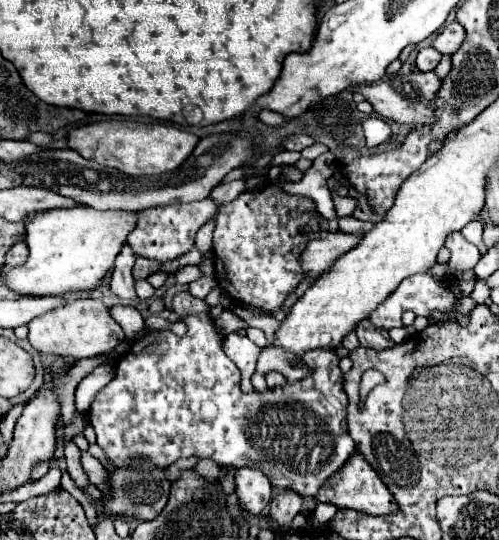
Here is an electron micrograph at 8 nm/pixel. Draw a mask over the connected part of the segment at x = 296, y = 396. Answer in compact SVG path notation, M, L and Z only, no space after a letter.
M190 315L182 321L188 325L184 337L172 331L156 331L136 341L130 353L120 359L116 377L94 397L88 417L96 431L98 445L116 467L130 467L134 461L148 459L156 467L166 469L180 457L212 459L220 467L260 469L270 479L272 487L292 489L302 497L314 497L322 483L356 451L346 429L348 397L342 387L340 357L336 351L314 349L302 353L302 361L310 369L310 375L296 383L286 383L284 389L276 387L264 393L242 393L238 367L222 351L222 337L210 315Z

